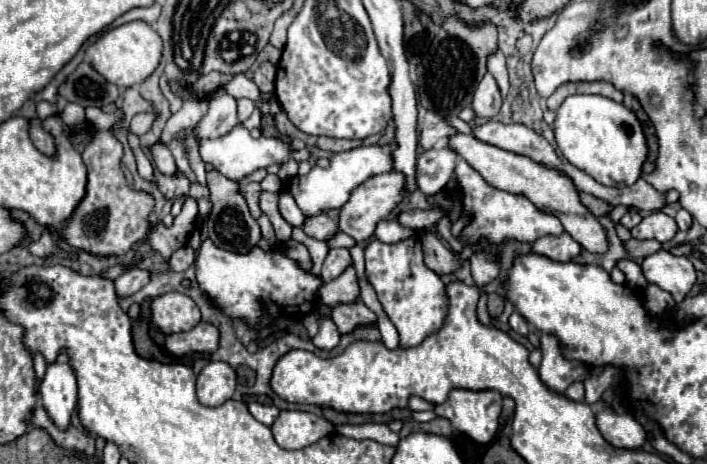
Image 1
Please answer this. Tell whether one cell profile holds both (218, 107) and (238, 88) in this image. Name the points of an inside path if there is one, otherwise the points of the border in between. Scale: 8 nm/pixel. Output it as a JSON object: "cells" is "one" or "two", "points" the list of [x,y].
{"cells":"two","points":[[212,97],[220,96],[222,93],[229,93],[231,96],[234,96],[237,100]]}

